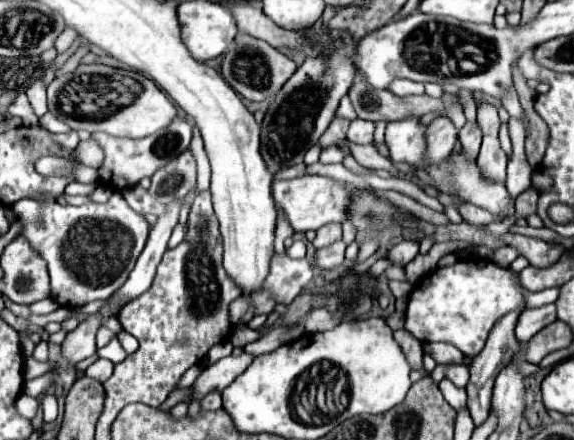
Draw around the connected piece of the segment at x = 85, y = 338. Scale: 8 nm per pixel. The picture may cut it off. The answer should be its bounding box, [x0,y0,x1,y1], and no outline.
[61,317,101,369]

